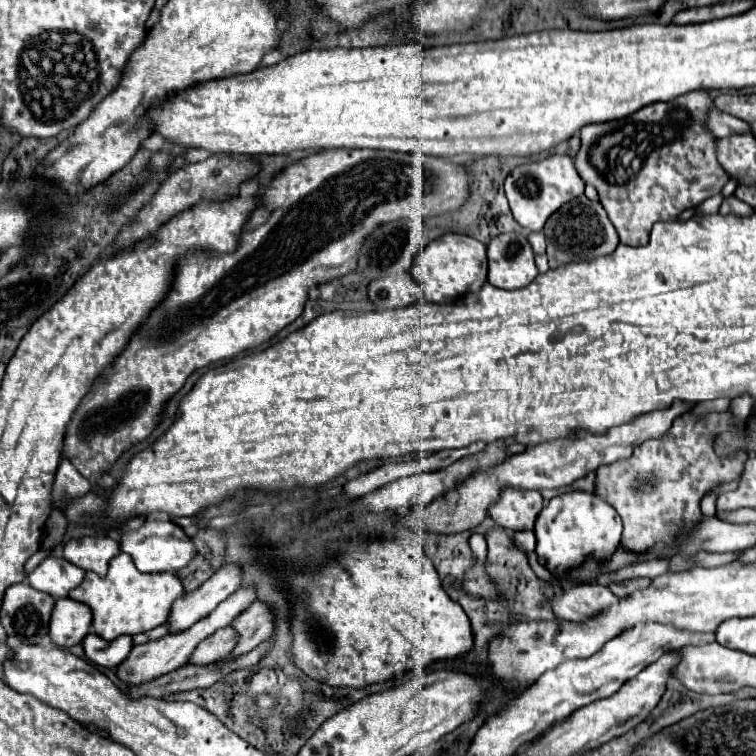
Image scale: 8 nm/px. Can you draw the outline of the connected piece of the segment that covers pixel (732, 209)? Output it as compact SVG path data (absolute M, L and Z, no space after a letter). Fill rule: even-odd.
M727 197L723 203L721 203L721 209L719 209L721 215L753 215L753 207L749 207L747 203L739 201L737 197Z

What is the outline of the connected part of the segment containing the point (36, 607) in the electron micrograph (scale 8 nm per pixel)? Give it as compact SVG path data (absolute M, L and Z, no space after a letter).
M17 583L11 585L5 593L3 599L3 607L1 607L1 625L7 631L7 641L9 645L19 645L19 643L37 643L37 645L45 645L51 647L51 639L49 639L49 619L51 619L51 611L53 611L55 599L47 593L41 593L37 589L33 589L29 583Z

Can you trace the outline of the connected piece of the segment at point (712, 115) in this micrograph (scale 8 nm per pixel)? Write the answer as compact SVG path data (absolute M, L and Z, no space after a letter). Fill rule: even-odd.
M711 107L707 113L707 121L705 121L705 129L709 133L713 133L715 137L727 137L733 133L749 133L749 125L729 113L717 111L717 107Z

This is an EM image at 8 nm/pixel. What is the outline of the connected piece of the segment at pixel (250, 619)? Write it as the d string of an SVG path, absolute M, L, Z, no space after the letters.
M257 601L257 603L249 605L249 609L245 609L245 613L241 617L237 617L237 621L231 625L239 635L237 647L229 655L225 655L225 659L219 659L217 663L227 661L227 659L237 659L237 657L253 651L253 647L257 647L265 639L269 639L271 631L273 631L271 621L273 621L273 613L265 603Z

